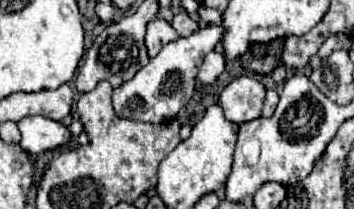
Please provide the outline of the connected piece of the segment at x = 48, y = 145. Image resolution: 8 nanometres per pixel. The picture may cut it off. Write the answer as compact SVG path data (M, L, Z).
M28 116L18 122L22 140L20 146L24 146L28 152L46 152L54 150L70 140L70 132L60 122L54 122L44 116Z

